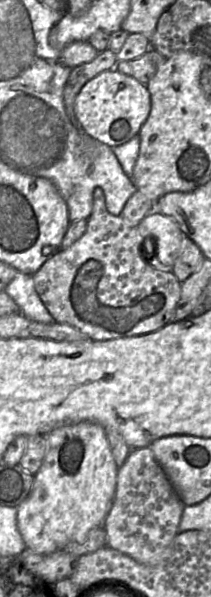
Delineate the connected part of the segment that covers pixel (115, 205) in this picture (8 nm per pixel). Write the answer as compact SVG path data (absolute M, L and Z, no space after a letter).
M96 141L96 146L103 150L105 161L108 161L108 169L105 170L104 163L90 165L88 170L92 169L94 183L92 194L100 187L104 193L107 211L112 215L120 215L136 187L131 178L124 173L112 149L99 141Z

